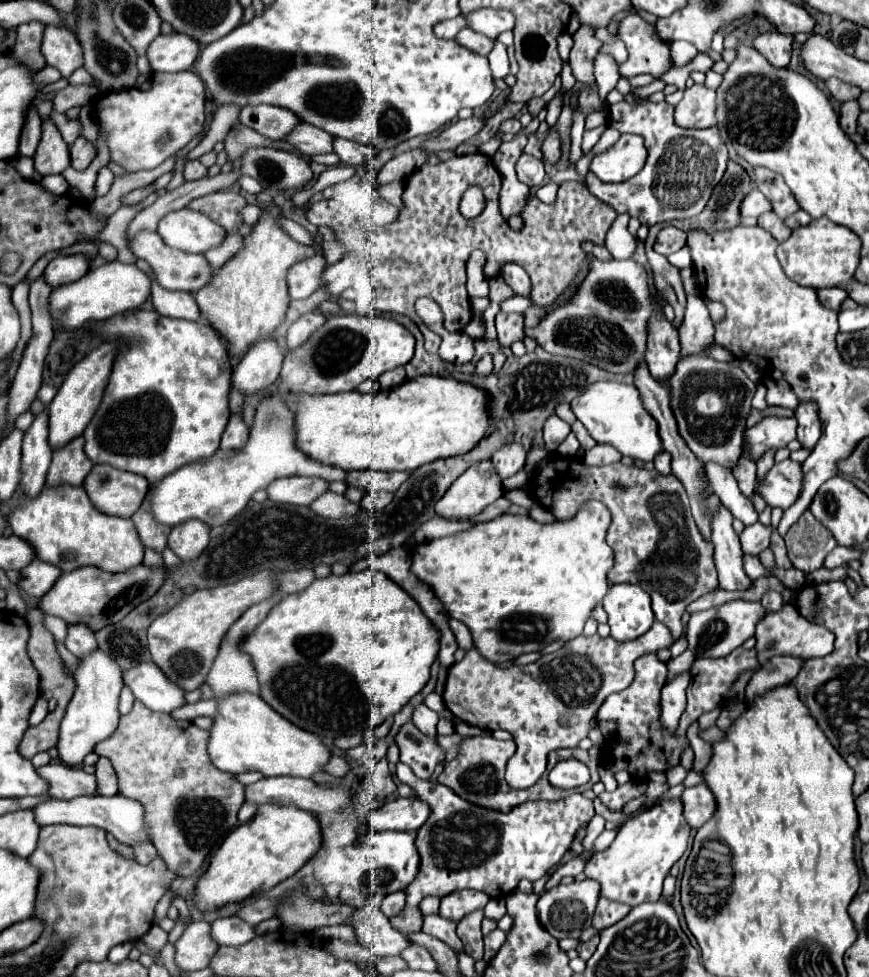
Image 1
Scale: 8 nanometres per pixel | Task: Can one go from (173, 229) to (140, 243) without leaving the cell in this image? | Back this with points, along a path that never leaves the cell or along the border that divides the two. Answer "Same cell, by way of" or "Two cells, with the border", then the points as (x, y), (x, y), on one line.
Two cells, with the border (156, 231), (158, 235), (161, 235), (163, 242), (171, 248), (191, 254), (205, 255)

